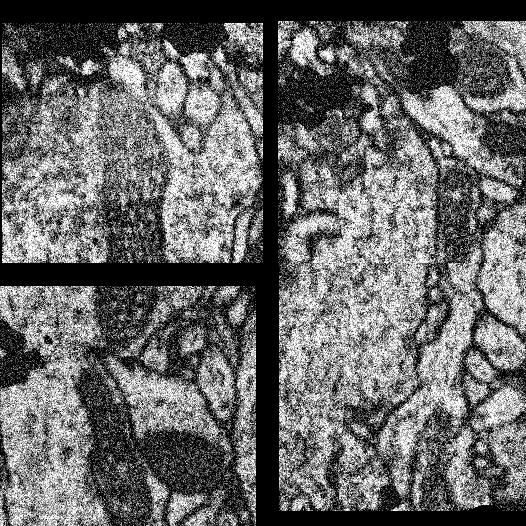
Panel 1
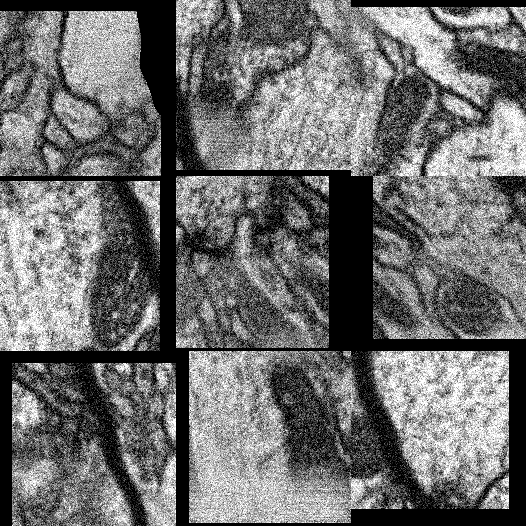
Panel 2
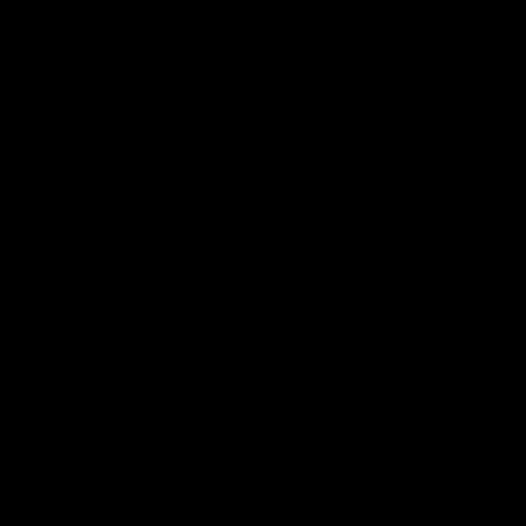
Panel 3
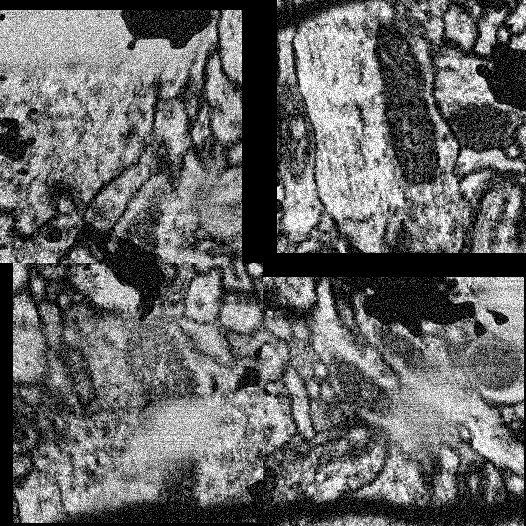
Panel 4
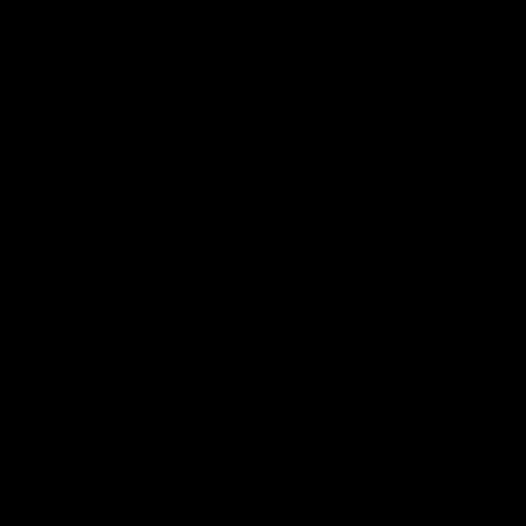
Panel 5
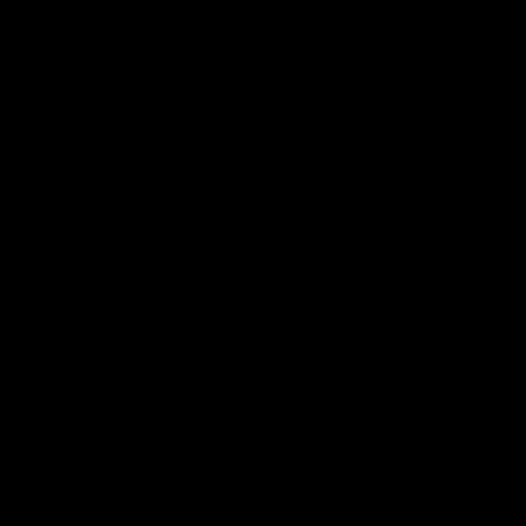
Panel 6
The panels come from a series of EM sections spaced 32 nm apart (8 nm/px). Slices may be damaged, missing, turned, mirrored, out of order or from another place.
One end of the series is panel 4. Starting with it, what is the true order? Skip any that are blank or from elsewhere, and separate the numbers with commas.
4, 2, 1

